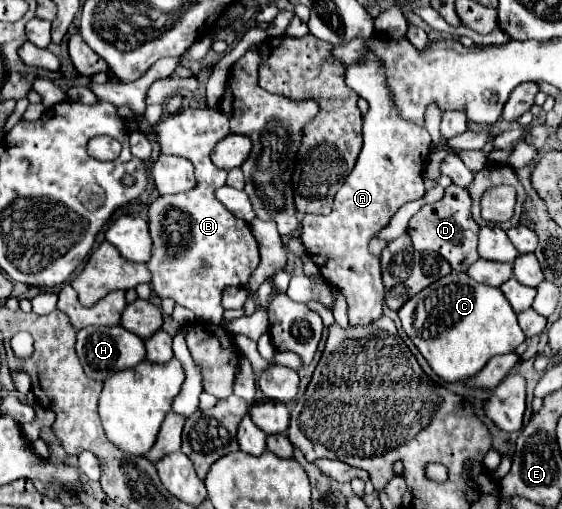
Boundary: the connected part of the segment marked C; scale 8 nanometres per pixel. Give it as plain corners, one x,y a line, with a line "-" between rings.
454,271
408,299
398,309
398,317
402,329
442,381
466,381
492,357
512,353
526,339
518,327
516,313
502,301
506,297
500,289
476,283
466,273

